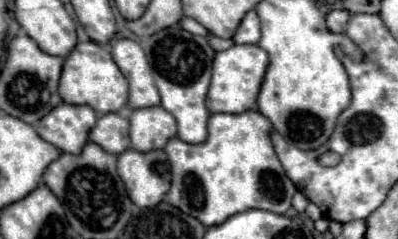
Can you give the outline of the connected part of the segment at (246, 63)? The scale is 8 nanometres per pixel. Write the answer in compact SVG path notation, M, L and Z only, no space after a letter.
M233 45L215 53L213 77L207 93L207 109L211 113L243 113L255 109L259 85L263 81L263 69L267 69L267 53L259 45Z

